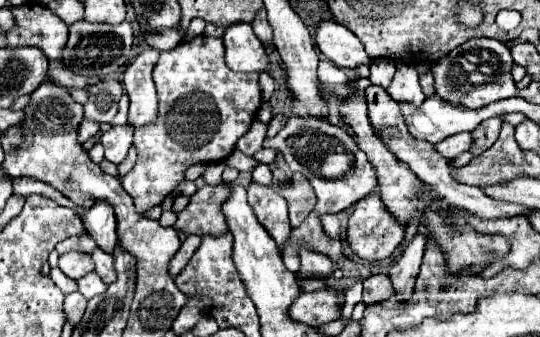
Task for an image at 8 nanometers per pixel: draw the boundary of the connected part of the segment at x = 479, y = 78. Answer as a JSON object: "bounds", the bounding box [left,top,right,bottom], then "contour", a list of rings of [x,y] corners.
{"bounds":[430,38,518,108],"contour":[[[478,38],[478,40],[468,40],[466,44],[454,48],[448,56],[434,62],[430,70],[434,76],[436,94],[442,100],[466,108],[482,108],[502,98],[518,96],[518,88],[514,86],[514,80],[510,76],[512,64],[514,62],[510,56],[510,48],[504,42]]]}

